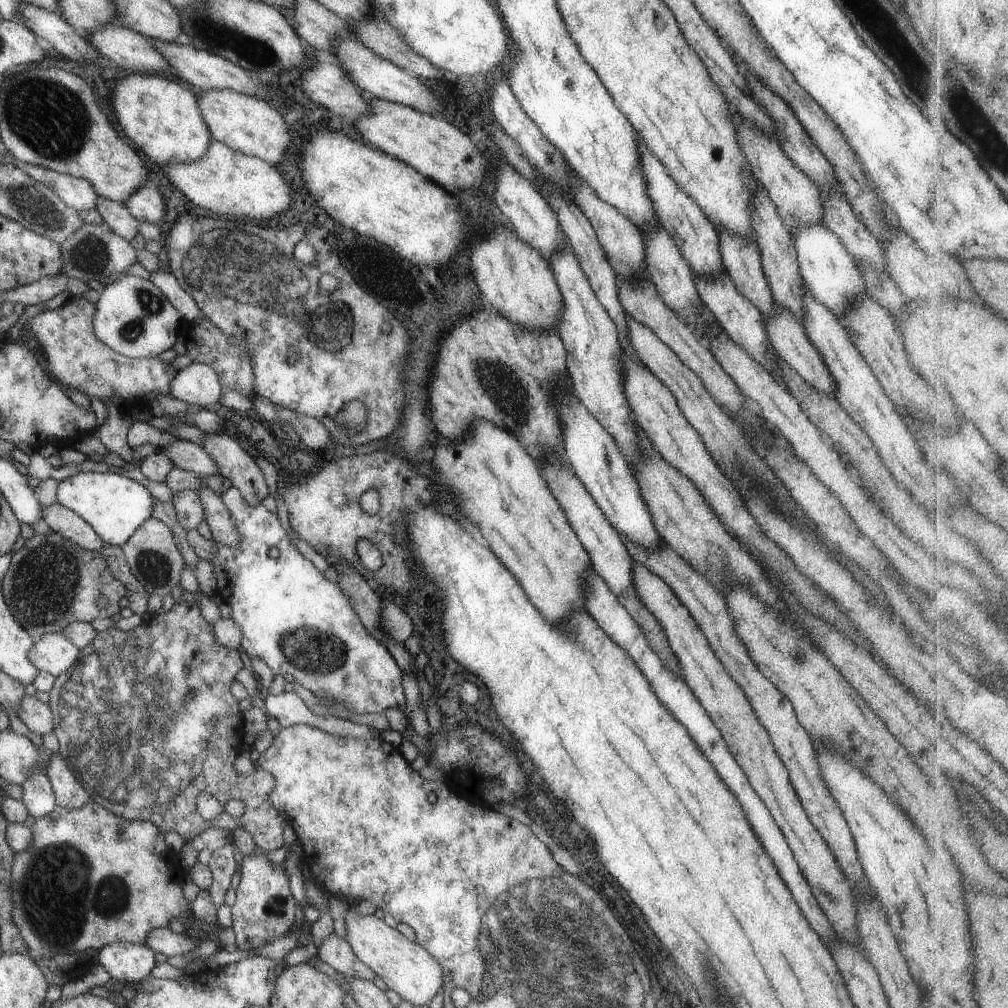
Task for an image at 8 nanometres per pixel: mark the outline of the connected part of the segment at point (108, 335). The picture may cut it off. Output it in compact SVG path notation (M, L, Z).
M126 272L111 284L104 285L94 303L92 331L97 340L117 354L142 359L156 357L171 349L180 334L183 318L167 297L149 280Z

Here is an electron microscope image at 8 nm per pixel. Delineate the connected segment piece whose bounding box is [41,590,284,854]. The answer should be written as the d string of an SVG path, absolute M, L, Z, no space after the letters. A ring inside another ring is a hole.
M183 590L181 596L173 600L172 606L167 612L159 615L146 615L139 625L127 631L121 631L116 627L104 631L95 631L92 641L78 652L75 662L65 672L60 672L54 677L54 685L47 693L47 698L49 698L47 704L52 712L53 728L51 732L41 736L41 746L49 750L51 754L58 752L67 768L71 769L73 776L83 785L91 800L114 815L129 820L152 822L162 833L169 830L177 832L185 842L195 838L200 832L207 830L209 827L227 829L229 832L232 832L234 828L241 827L249 832L256 846L266 854L284 844L281 835L283 824L278 817L277 811L267 800L271 788L274 787L274 778L267 771L257 768L254 768L248 776L239 776L232 769L233 760L237 758L241 751L239 746L244 733L241 722L242 712L237 707L238 701L230 693L230 684L233 682L235 673L243 668L239 659L239 650L228 649L215 642L211 632L212 626L201 617L197 602L193 597L190 592ZM200 792L211 794L215 800L219 801L219 804L222 804L222 807L231 798L240 800L243 804L242 815L239 818L233 818L223 812L221 815L215 816L214 819L203 820L194 809L193 796L197 796Z

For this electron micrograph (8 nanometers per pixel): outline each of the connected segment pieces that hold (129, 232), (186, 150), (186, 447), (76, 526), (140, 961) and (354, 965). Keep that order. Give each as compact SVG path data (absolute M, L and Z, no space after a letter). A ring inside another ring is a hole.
M97 195L94 200L94 209L99 213L102 221L121 238L129 241L138 233L138 220L129 214L123 203Z
M135 72L125 75L115 85L111 94L111 106L124 135L158 165L195 160L207 150L211 142L196 96L171 76Z
M175 439L167 447L155 446L156 452L162 452L178 469L198 475L212 475L216 464L197 443Z
M59 503L42 506L40 516L51 531L59 533L63 538L71 540L88 551L100 552L104 543L86 520L80 519L72 510Z
M113 941L98 950L97 964L103 966L111 980L139 983L155 966L153 954L145 943Z
M334 933L328 934L320 943L315 955L319 962L329 965L347 979L371 981L374 972L356 959L349 943Z

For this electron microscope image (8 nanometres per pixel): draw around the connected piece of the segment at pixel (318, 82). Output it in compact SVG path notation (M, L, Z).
M318 61L317 66L300 70L299 84L301 90L307 94L307 98L315 104L320 104L323 108L331 111L337 116L346 116L352 121L357 120L361 115L368 113L368 102L371 100L366 94L361 94L360 90L349 80L341 67L327 62Z

